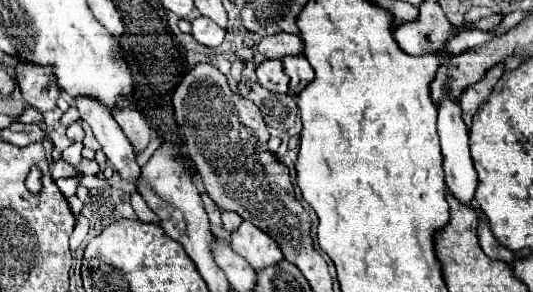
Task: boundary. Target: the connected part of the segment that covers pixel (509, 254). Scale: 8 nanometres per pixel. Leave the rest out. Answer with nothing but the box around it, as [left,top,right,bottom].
[475,205,515,263]

